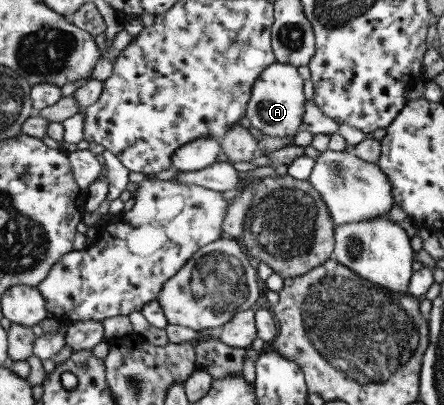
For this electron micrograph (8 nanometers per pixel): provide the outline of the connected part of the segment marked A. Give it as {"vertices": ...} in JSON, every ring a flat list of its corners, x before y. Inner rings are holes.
{"vertices":[[275,63,268,66,256,80,252,90,252,98,248,102,246,116,251,126,262,134,284,137,300,130,305,116,305,79,296,65]]}

